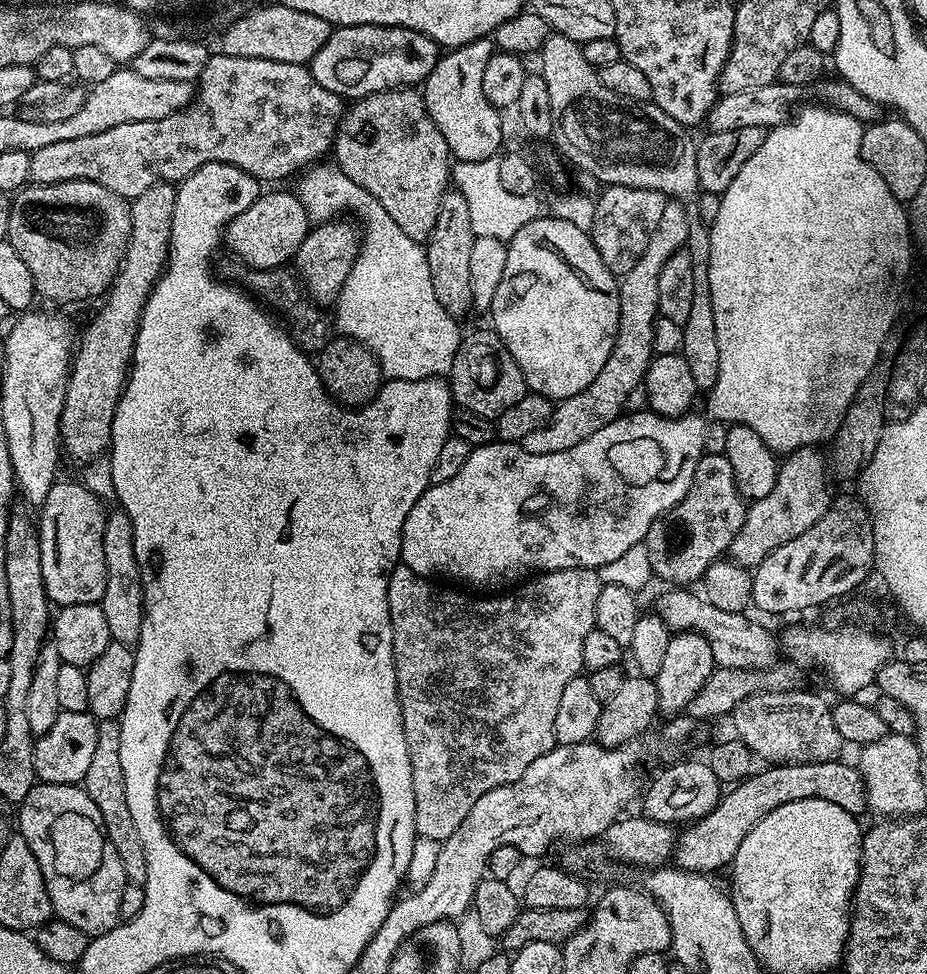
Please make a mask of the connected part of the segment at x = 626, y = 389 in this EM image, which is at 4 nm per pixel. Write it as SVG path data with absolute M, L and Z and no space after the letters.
M669 199L666 210L662 210L662 215L658 217L658 226L654 226L654 234L650 234L650 242L646 242L646 250L642 250L642 258L634 262L634 270L619 277L620 317L614 350L610 358L606 358L606 366L598 370L598 378L594 378L594 382L590 382L586 390L559 401L552 409L552 417L541 429L533 430L519 440L520 447L530 454L558 454L558 450L570 450L570 446L586 442L590 434L598 434L602 426L617 420L625 411L624 403L627 402L628 395L643 385L648 364L654 355L652 342L660 310L658 274L662 266L666 266L666 262L686 245L688 213L689 209L681 201Z

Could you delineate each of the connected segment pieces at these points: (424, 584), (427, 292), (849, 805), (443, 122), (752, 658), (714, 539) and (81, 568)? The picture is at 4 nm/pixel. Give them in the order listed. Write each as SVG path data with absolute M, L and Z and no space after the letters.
M403 562L396 565L388 579L388 605L392 623L392 661L396 667L396 693L400 696L402 726L406 734L406 750L410 754L412 767L412 785L414 786L414 822L416 834L422 838L444 841L462 826L466 814L474 807L474 802L498 786L506 786L522 774L534 758L556 747L554 717L558 715L558 701L562 698L562 689L570 683L570 678L585 671L582 658L582 645L586 643L586 634L596 627L596 607L600 593L600 573L590 568L567 568L557 572L546 572L531 577L528 584L528 596L504 596L508 594L488 594L485 600L467 600L460 592L451 592L448 588L439 588L427 576L420 576L410 570Z
M328 162L309 167L299 177L298 195L309 221L330 220L344 214L340 212L357 212L368 220L358 258L334 305L335 331L341 337L367 346L379 360L381 373L388 380L447 377L452 371L462 331L456 325L459 324L457 317L443 309L435 297L425 249L417 241L406 238L406 234L398 230L398 222L340 168L324 163Z
M843 759L826 762L806 762L805 764L774 764L761 767L753 771L741 784L729 787L721 795L716 808L702 819L689 823L676 838L676 850L674 853L675 867L686 872L702 872L713 874L719 868L727 869L732 863L734 854L738 854L738 846L742 846L742 838L766 818L766 814L778 810L778 806L786 806L786 802L802 802L802 798L822 798L822 802L834 802L834 806L842 806L851 816L859 817L860 811L868 808L868 787L864 785L864 779L859 767L855 763L843 764Z
M485 38L445 51L437 60L434 70L430 70L422 82L426 110L430 118L434 118L434 126L442 130L448 151L456 160L491 160L501 151L504 124L496 117L499 116L498 109L489 102L486 94L482 94L482 73L486 71L486 62L490 62L494 51L492 42Z
M668 590L660 600L658 615L664 619L664 625L673 633L696 632L710 642L710 654L714 654L717 668L730 670L754 670L762 672L773 667L778 656L778 640L771 636L756 620L751 620L744 612L718 610L710 606L703 595L696 596L692 590Z
M702 455L697 462L697 470L693 476L692 485L685 498L680 503L680 514L687 520L691 529L691 539L680 551L664 553L659 546L655 550L654 558L662 559L655 565L657 577L669 580L672 586L688 586L691 580L699 581L704 571L715 560L721 559L731 549L734 534L738 534L740 521L746 518L748 509L743 496L736 490L736 483L731 478L730 462L726 462L724 455Z
M61 479L38 510L42 582L53 605L65 608L79 604L99 604L106 594L106 554L102 550L102 530L106 530L105 501L95 496L83 482Z

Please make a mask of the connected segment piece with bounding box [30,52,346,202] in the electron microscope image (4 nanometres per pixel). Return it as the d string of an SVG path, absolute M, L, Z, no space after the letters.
M220 52L209 55L195 85L192 101L185 108L170 114L170 118L126 122L122 126L102 130L102 134L42 146L42 150L32 153L30 158L31 183L93 180L130 202L142 194L142 190L148 190L155 184L184 180L209 162L238 166L261 182L284 180L287 176L295 177L301 170L327 157L324 156L327 152L329 155L333 151L336 131L345 111L346 104L342 97L326 90L326 86L318 86L311 67L290 62L270 62L266 58L234 58Z

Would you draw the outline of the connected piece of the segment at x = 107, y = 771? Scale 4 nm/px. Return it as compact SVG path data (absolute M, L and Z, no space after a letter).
M116 720L99 721L98 746L95 748L90 762L90 770L86 770L86 778L82 781L82 787L102 814L104 829L114 850L118 850L118 859L122 861L122 870L128 875L131 883L144 885L146 882L146 850L142 838L138 838L138 826L134 826L134 817L131 816L130 805L126 802L126 778L122 774L122 754L120 753L120 726Z

